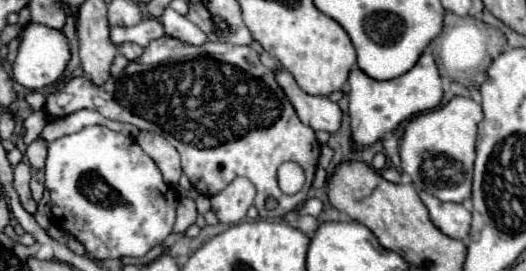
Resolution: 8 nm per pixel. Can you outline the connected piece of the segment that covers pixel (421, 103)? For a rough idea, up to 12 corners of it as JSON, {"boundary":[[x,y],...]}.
{"boundary":[[426,49],[390,81],[352,69],[350,121],[368,147],[438,107],[442,83]]}

